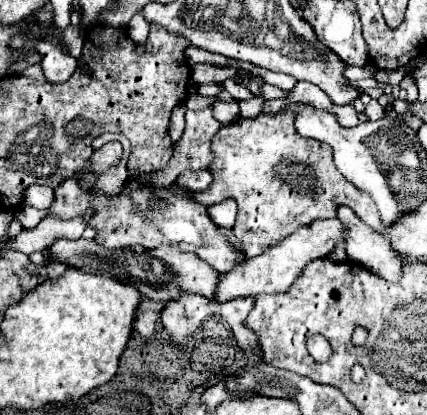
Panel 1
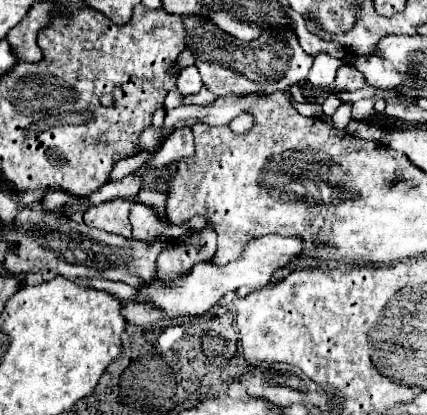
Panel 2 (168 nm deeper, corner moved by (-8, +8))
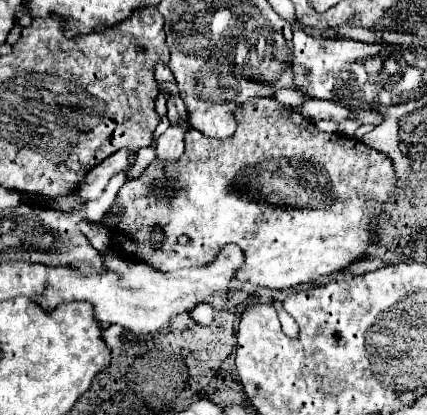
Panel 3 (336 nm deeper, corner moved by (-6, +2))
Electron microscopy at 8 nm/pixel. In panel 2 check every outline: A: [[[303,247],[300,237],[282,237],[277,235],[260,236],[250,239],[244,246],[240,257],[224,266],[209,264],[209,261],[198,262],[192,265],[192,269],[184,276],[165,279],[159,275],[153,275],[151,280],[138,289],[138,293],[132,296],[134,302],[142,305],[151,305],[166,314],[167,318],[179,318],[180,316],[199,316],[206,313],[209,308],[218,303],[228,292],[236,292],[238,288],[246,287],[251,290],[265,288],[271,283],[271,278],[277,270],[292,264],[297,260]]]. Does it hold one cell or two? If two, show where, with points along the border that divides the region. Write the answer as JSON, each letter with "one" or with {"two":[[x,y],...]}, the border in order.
{"A":"one"}

